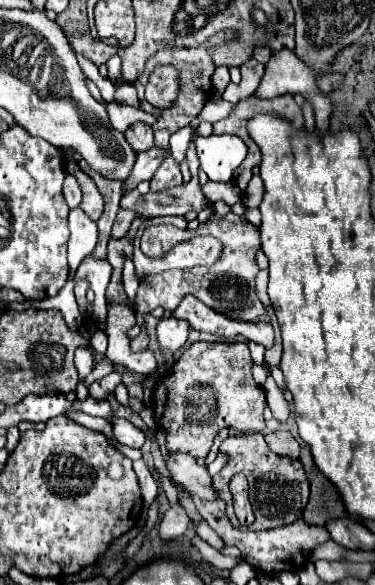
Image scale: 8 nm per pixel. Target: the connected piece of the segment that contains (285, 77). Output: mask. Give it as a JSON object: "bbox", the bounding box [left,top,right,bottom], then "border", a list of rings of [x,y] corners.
{"bbox":[253,49,331,133],"border":[[[281,49],[275,51],[271,55],[271,59],[265,65],[265,75],[261,79],[261,85],[257,87],[257,91],[253,93],[253,97],[257,99],[273,99],[275,95],[285,95],[297,91],[301,97],[305,97],[305,101],[309,101],[315,109],[315,127],[319,133],[325,133],[329,129],[329,117],[331,117],[331,101],[325,93],[321,93],[315,85],[315,77],[311,77],[311,69],[289,49]]]}

